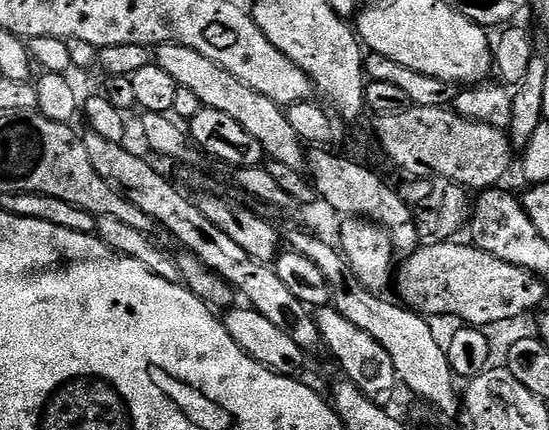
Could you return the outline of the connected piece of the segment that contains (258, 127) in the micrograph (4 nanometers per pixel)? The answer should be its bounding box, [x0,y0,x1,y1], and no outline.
[156,42,300,154]

